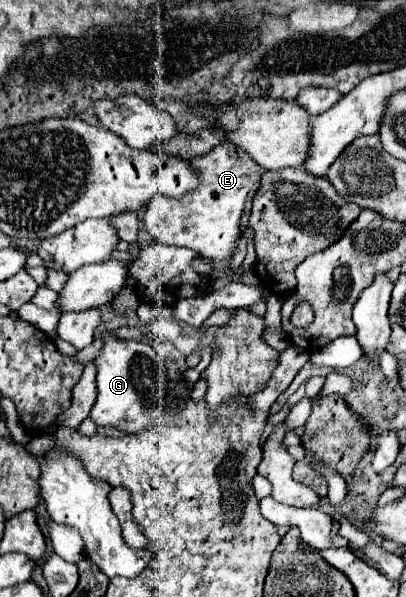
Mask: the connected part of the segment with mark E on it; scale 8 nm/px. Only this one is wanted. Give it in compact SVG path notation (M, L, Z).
M229 141L219 143L207 155L193 157L191 167L197 171L199 187L183 197L157 193L143 211L143 223L155 241L193 249L201 259L209 259L209 263L215 265L233 257L237 251L241 213L251 187L261 177L261 167Z

